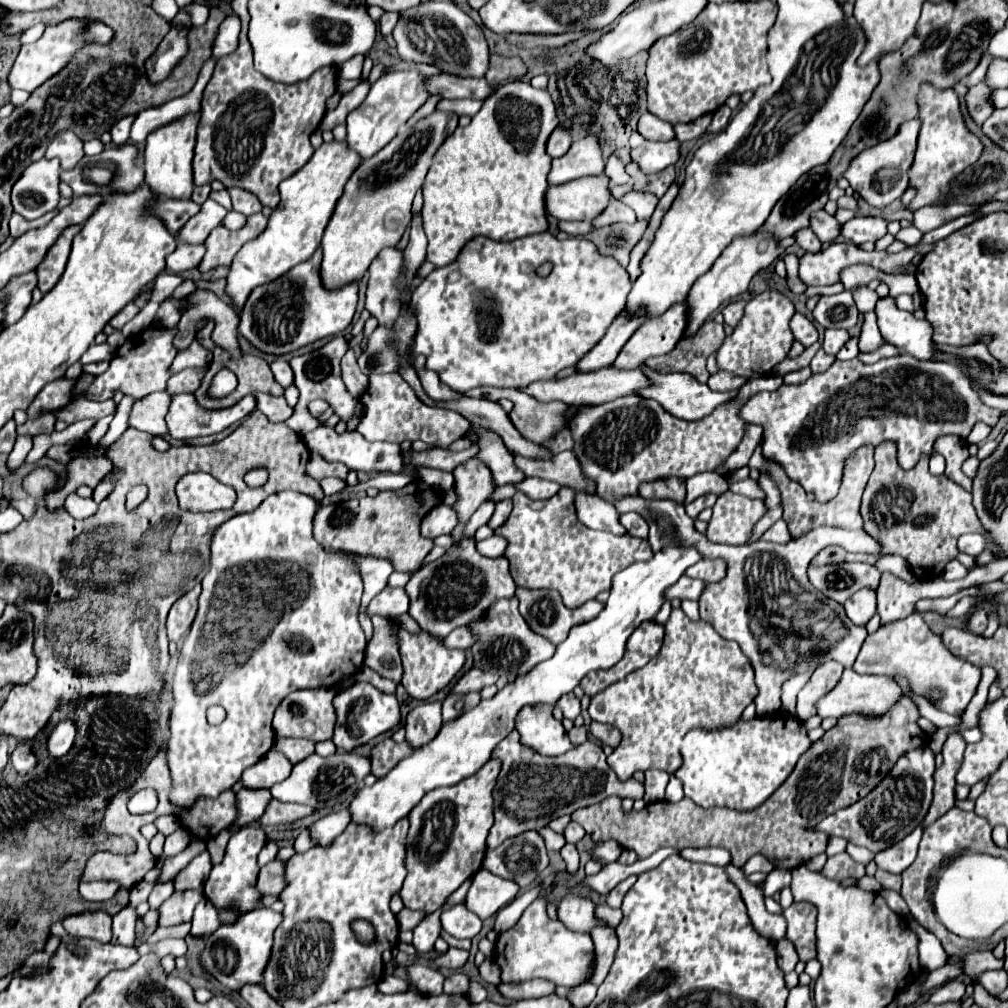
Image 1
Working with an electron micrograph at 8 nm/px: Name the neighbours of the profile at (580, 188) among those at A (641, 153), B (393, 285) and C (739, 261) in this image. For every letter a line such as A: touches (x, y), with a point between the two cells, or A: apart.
A: apart
B: apart
C: apart

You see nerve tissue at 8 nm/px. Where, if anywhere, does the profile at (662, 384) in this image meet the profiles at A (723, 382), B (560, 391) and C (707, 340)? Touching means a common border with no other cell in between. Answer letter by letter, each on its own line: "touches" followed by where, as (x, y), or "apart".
A: touches (719, 391)
B: touches (647, 378)
C: touches (675, 372)

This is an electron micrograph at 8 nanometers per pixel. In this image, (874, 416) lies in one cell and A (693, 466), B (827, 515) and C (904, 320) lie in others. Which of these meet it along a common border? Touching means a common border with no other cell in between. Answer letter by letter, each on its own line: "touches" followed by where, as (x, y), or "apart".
A: touches (750, 398)
B: touches (803, 487)
C: touches (916, 357)

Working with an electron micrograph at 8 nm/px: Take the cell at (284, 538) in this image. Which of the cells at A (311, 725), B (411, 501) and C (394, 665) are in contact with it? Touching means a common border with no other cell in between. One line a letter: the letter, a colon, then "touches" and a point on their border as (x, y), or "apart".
A: touches (290, 694)
B: touches (313, 531)
C: touches (363, 653)

